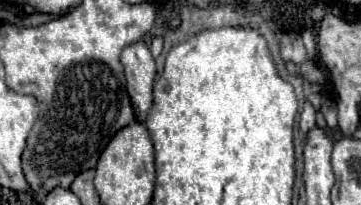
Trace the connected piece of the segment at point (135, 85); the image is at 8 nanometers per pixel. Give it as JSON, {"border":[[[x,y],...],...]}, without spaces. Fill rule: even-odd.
{"border":[[[139,41],[125,47],[125,51],[121,53],[121,63],[125,69],[127,93],[135,109],[135,117],[143,123],[149,117],[153,105],[153,85],[157,75],[155,59],[149,53],[149,47]]]}

